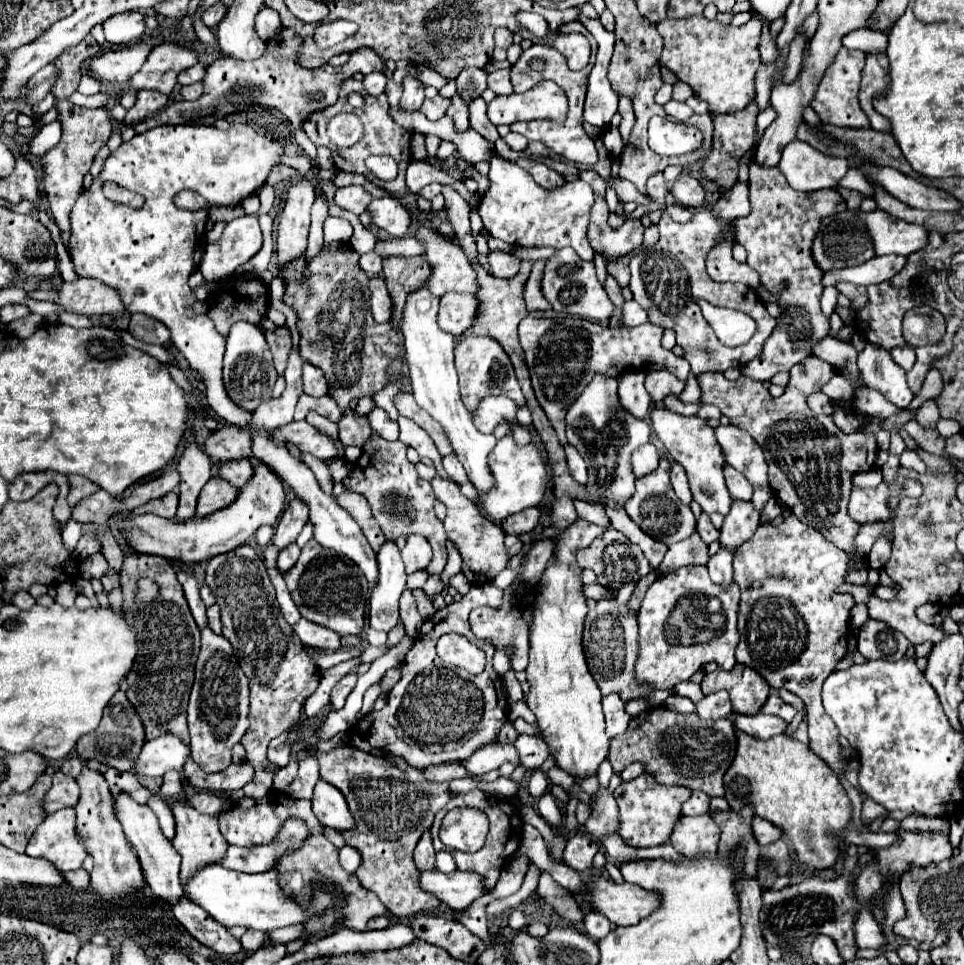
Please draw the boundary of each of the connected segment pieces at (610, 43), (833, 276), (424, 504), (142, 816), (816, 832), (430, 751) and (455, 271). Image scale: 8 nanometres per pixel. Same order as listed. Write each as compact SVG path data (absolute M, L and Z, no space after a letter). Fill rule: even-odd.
M578 12L576 20L580 20L590 34L596 38L598 42L598 54L596 54L596 64L590 72L588 78L588 94L586 94L586 104L584 104L584 120L594 124L594 126L608 126L612 116L618 110L618 94L612 90L608 78L606 78L606 70L612 58L612 50L614 50L614 34L606 32L604 26L600 24L600 20L590 20L586 18L582 12Z
M888 254L888 256L876 256L874 260L868 260L866 264L846 268L846 270L834 270L824 274L824 286L836 286L838 282L852 282L860 286L880 284L890 280L894 274L898 274L906 266L906 256Z
M372 432L370 440L362 448L362 456L348 470L348 476L342 480L342 484L348 492L358 492L368 500L372 508L372 516L376 518L376 522L380 524L388 540L396 540L400 536L410 536L410 534L420 534L430 542L434 556L430 564L424 568L428 576L440 574L444 570L446 560L448 560L448 550L446 550L444 526L434 514L436 498L434 498L430 482L422 480L416 472L416 466L408 462L406 444L386 442L376 432Z
M120 794L114 800L114 806L116 806L116 818L122 822L124 834L130 840L132 848L136 850L136 854L140 858L142 872L144 872L144 878L146 878L148 886L152 888L152 892L156 896L160 896L166 902L174 904L174 900L178 900L178 896L184 894L182 886L180 886L180 878L178 878L178 874L180 874L180 856L174 850L172 842L162 834L156 814L148 806L140 806L134 800L130 800L126 794Z
M736 730L736 758L730 764L730 768L724 774L724 788L726 788L726 800L734 812L742 810L744 806L754 806L756 816L770 820L772 824L778 824L784 828L784 836L792 840L792 846L796 848L796 860L806 866L808 870L824 870L830 868L838 858L838 840L832 838L834 832L842 832L852 822L852 804L838 780L838 776L830 770L830 766L824 764L822 758L818 758L808 744L802 744L800 740L792 736L774 736L770 740L756 740L750 734Z
M476 584L460 602L450 604L444 610L434 612L424 624L422 630L402 662L402 680L388 694L386 706L378 712L366 714L358 720L352 730L348 730L350 742L354 748L370 752L374 756L398 756L410 766L424 770L430 764L468 760L482 744L492 744L506 718L508 700L502 692L502 678L492 668L492 656L496 646L490 640L478 640L470 626L468 614L476 606L502 606L504 590L490 584ZM460 632L472 643L486 650L486 670L482 674L468 674L456 666L448 666L436 656L436 640L442 634Z
M420 226L416 232L426 246L426 258L432 266L430 280L426 282L434 296L444 296L446 292L478 292L476 270L468 262L466 254L458 244L436 236L434 230Z

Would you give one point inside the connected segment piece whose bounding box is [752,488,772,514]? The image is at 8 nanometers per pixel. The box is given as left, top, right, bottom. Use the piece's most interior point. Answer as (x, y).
(760, 497)

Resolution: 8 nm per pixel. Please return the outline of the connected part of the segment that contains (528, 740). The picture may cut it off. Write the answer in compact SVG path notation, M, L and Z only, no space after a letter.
M518 736L514 742L514 748L518 750L520 764L526 768L532 768L532 770L542 768L542 764L548 758L546 744L542 744L542 740L534 738L534 736Z

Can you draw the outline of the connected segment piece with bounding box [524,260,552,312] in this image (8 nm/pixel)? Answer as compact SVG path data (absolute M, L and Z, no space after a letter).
M538 260L532 268L532 274L530 274L530 280L526 282L526 288L524 288L524 300L526 300L526 306L528 310L550 310L550 302L542 296L542 274L544 274L544 268L546 268L546 260Z

